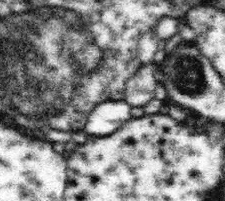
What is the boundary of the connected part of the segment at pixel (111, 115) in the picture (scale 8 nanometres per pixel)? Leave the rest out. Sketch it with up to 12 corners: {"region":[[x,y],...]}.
{"region":[[125,99],[100,103],[83,131],[111,135],[132,118]]}

